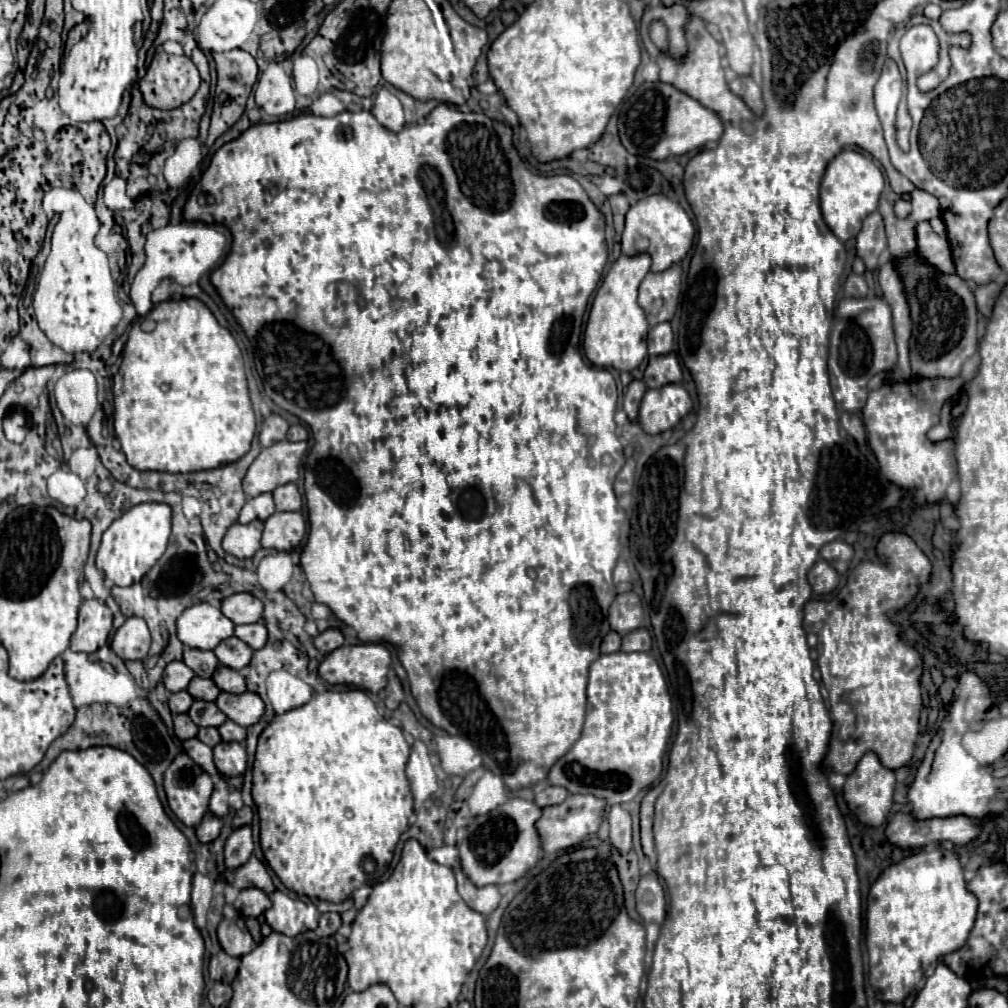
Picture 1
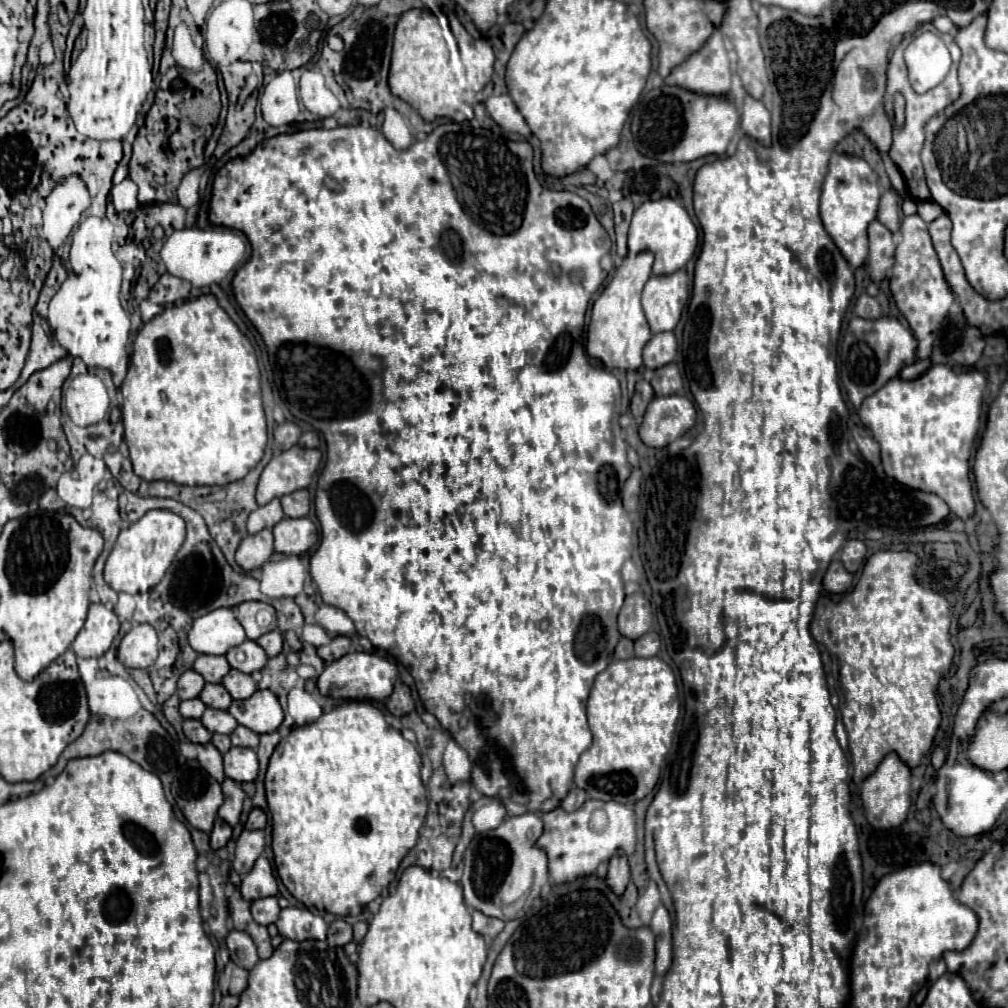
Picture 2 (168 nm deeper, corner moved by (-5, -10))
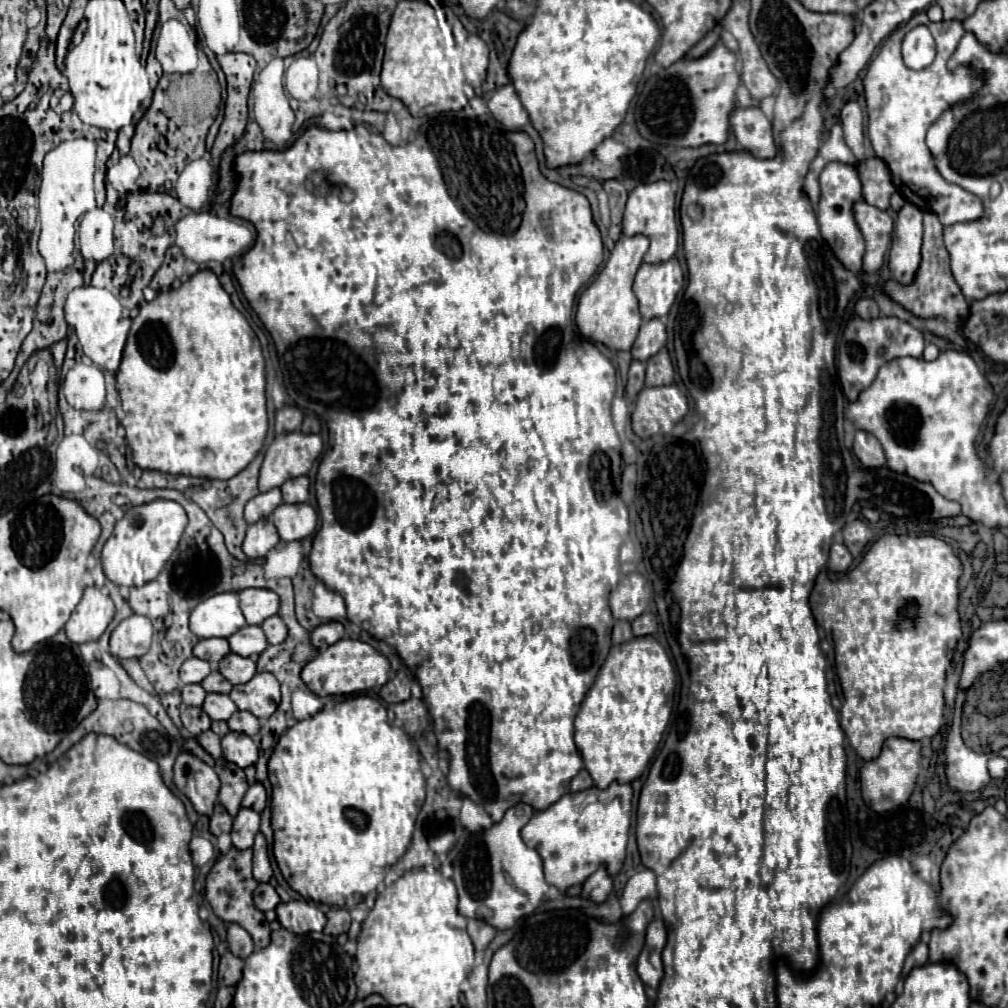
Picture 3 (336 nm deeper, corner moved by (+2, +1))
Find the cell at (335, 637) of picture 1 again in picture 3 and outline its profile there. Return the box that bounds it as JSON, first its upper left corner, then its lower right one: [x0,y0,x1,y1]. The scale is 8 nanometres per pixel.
[311,621,345,651]

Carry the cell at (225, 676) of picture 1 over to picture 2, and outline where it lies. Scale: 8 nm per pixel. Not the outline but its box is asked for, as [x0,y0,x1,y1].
[222,670,256,700]

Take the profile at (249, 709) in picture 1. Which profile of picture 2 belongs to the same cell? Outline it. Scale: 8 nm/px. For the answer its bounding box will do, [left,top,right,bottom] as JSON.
[228,690,284,734]

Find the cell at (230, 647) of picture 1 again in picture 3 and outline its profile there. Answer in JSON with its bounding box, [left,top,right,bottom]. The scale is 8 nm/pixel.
[227,625,267,657]

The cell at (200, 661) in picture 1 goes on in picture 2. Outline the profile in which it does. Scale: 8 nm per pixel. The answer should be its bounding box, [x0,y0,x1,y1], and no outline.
[194,654,230,684]

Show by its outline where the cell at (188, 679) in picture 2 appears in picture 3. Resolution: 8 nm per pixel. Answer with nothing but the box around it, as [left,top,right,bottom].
[179,657,211,683]

